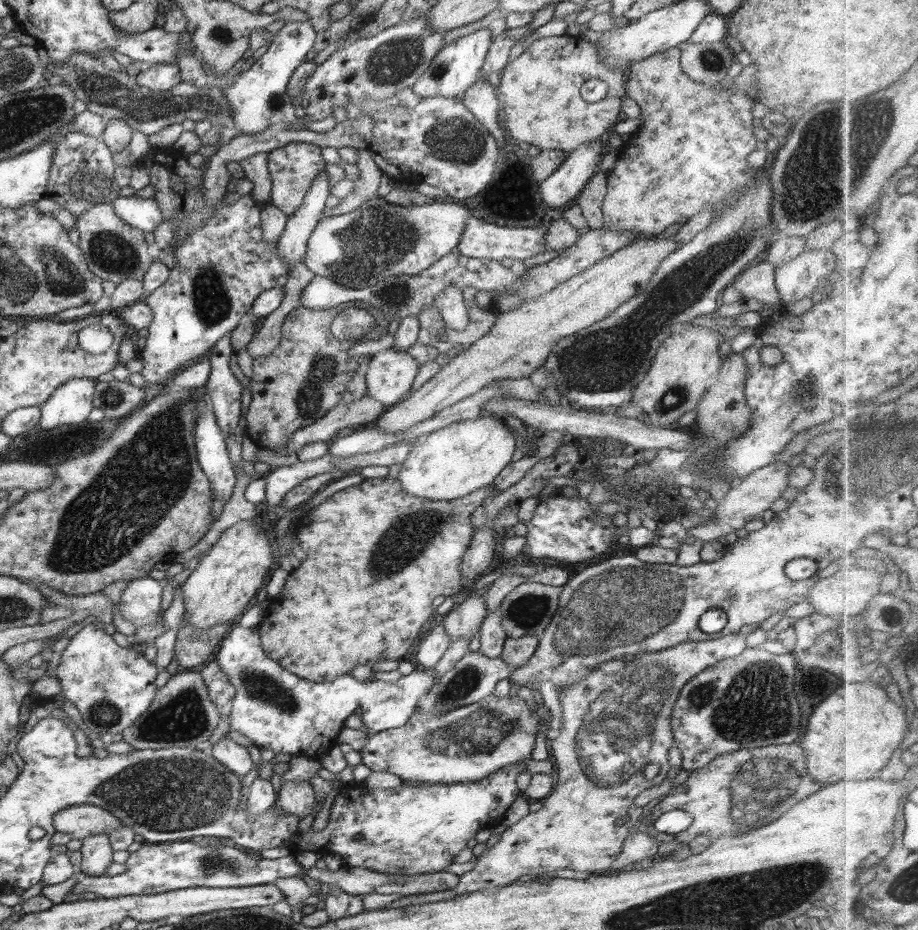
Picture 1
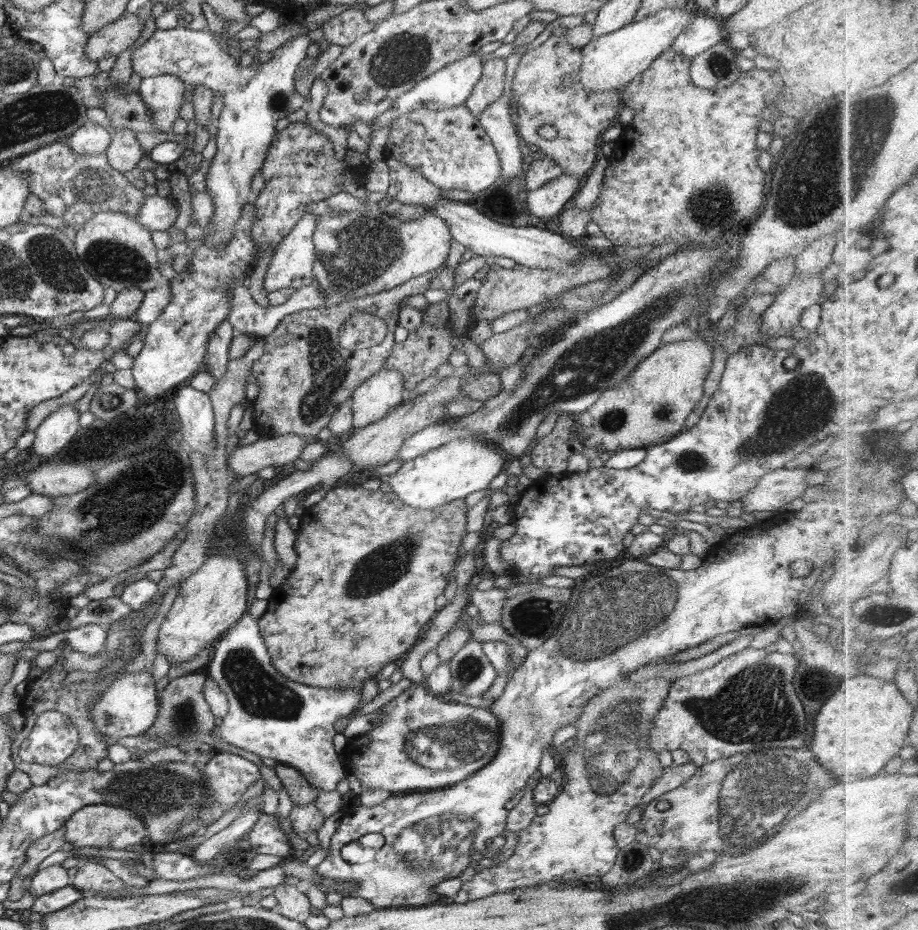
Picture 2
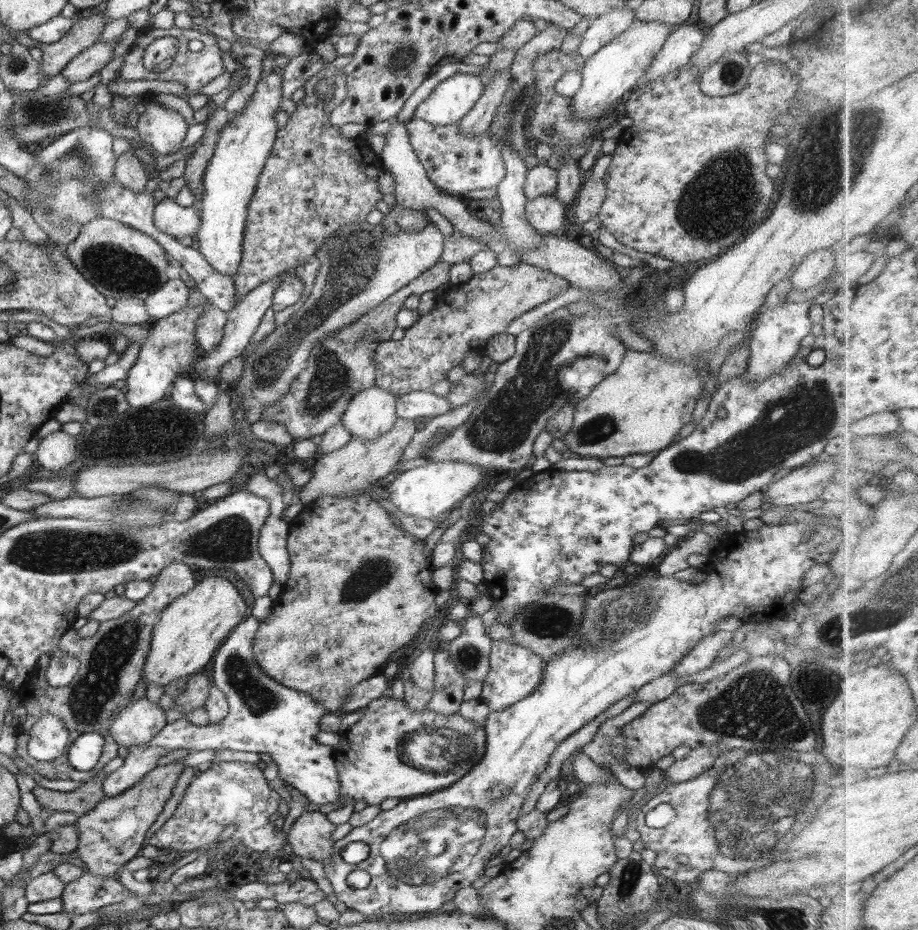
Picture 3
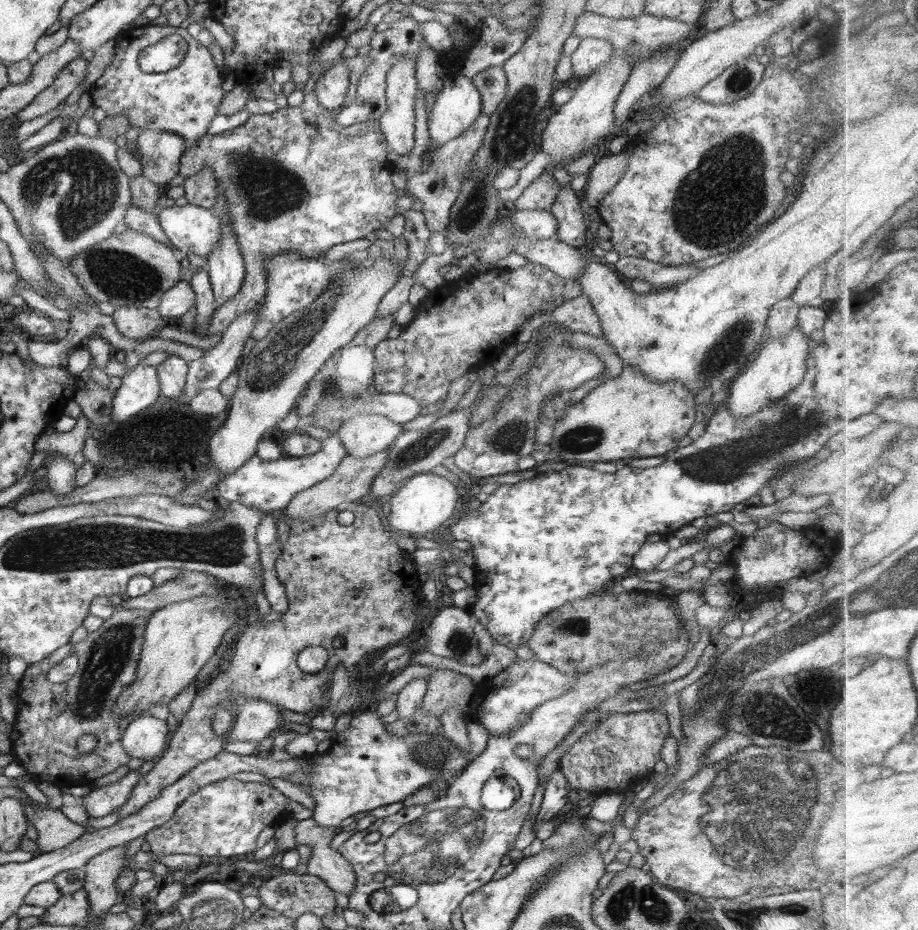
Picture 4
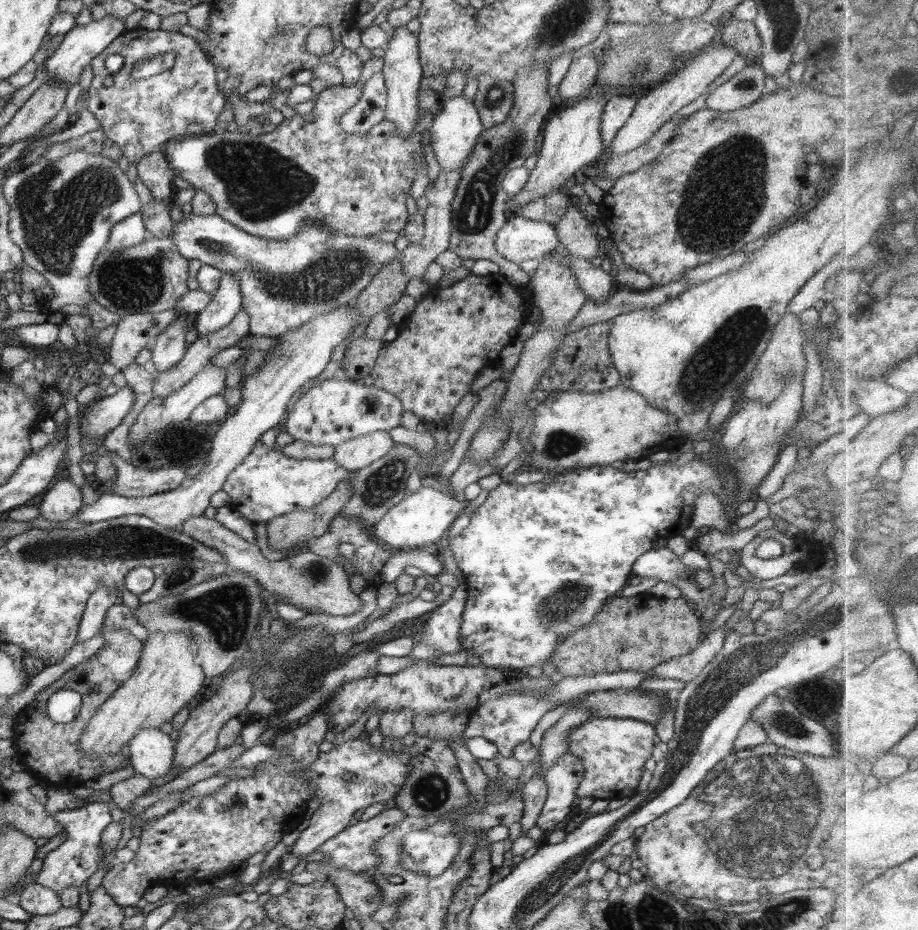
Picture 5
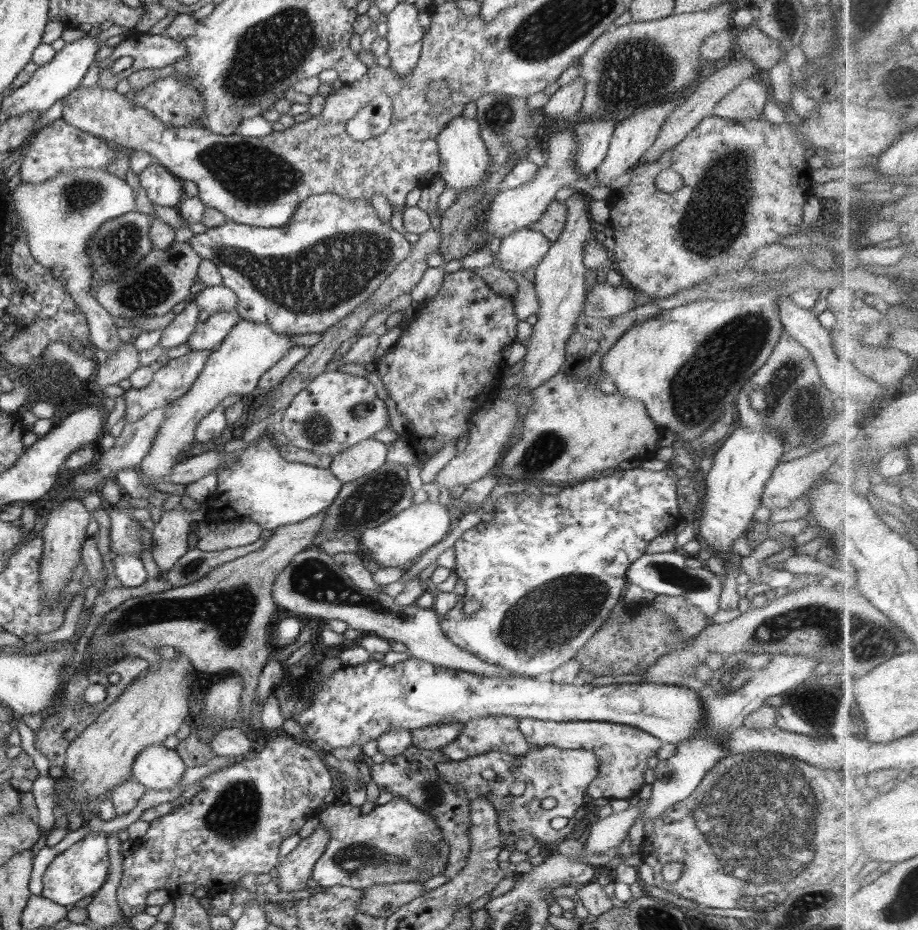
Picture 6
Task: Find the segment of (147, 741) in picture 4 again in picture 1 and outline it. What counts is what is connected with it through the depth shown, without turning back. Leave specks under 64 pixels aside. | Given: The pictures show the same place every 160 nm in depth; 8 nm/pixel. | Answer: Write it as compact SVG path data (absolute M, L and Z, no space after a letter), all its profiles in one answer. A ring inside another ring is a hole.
M86 624L76 636L74 636L71 640L69 640L69 644L67 648L62 652L62 657L60 658L60 664L57 668L55 668L55 676L60 680L60 684L62 685L62 696L67 698L78 710L80 714L82 714L82 718L84 724L90 730L94 730L99 734L103 734L106 732L110 732L110 734L120 734L128 725L132 724L138 717L145 714L148 710L148 707L151 705L151 702L154 700L154 697L157 693L156 685L154 684L154 680L156 680L156 675L158 674L158 668L156 665L150 663L142 655L141 652L135 652L131 647L122 648L122 646L118 646L116 642L113 640L113 636L108 636L103 630L97 630L93 624Z

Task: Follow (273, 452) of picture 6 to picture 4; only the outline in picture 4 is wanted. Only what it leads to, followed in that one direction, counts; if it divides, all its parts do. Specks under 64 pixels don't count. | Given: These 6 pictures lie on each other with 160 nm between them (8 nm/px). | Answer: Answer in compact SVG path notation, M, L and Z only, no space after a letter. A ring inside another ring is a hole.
M336 432L321 434L321 437L323 445L320 452L303 457L290 457L283 454L274 461L265 461L256 454L238 470L225 476L216 486L221 502L240 502L246 507L254 507L262 511L264 517L255 535L255 540L260 547L277 546L280 550L282 549L275 524L276 515L285 510L295 495L312 488L334 474L342 459L347 455L341 438Z

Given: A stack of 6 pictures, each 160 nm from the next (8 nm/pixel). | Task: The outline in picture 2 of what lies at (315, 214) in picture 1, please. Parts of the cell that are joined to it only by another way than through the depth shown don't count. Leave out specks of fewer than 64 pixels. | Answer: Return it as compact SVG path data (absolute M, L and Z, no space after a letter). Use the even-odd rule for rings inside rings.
M305 213L294 225L294 228L275 246L272 260L263 280L266 293L281 289L300 289L315 282L313 264L315 261L315 246L313 234L317 227L317 216Z

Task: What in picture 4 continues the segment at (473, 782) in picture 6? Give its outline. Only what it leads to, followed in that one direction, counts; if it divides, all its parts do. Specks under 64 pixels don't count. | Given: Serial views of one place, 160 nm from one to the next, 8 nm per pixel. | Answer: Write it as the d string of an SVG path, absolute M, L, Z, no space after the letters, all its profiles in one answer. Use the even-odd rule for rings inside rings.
M555 771L545 782L544 795L537 814L539 821L550 821L568 804L568 796L573 793L569 782L560 771Z

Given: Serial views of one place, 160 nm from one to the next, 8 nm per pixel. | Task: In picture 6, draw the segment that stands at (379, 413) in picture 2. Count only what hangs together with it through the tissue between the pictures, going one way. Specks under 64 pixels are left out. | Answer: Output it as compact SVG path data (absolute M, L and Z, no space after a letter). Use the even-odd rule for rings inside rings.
M371 438L363 440L360 444L333 455L329 469L344 485L378 470L386 462L387 452L388 444Z

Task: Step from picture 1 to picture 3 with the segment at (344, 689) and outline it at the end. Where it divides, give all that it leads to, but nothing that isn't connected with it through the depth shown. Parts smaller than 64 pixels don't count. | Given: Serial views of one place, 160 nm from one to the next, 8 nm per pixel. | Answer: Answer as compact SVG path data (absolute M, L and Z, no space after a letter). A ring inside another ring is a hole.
M252 615L246 618L232 630L232 633L214 653L212 682L227 696L229 704L229 711L224 720L214 725L198 726L190 723L185 718L178 719L168 723L148 742L131 746L128 748L128 755L124 758L124 765L106 777L102 783L106 797L116 796L128 790L131 786L135 786L146 774L157 768L159 758L162 758L168 752L172 752L172 750L185 748L191 750L191 752L199 750L236 750L236 752L268 753L278 765L278 779L285 782L285 784L289 784L294 790L301 792L308 798L309 802L317 805L337 802L340 783L338 782L338 769L336 769L335 749L324 744L318 744L315 739L316 733L320 730L318 721L328 712L309 694L290 689L262 672L253 653L254 636L256 636L260 624L258 618L254 618Z

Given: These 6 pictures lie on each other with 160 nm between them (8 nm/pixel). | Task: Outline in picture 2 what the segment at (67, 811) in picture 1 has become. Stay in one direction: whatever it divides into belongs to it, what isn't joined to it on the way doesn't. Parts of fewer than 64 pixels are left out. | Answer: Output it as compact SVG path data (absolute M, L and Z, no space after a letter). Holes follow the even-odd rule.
M93 804L79 808L64 822L66 840L75 848L94 846L98 848L114 848L114 850L129 849L133 844L141 844L148 836L144 821L129 808L107 804Z

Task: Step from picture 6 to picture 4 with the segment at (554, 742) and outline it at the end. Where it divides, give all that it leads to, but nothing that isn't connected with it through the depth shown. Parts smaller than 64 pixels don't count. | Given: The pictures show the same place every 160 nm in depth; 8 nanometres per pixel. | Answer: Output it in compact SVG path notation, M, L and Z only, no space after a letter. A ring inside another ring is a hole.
M663 708L611 714L565 750L559 760L558 771L564 774L573 793L586 790L599 796L632 790L654 772L654 764L662 759L661 748L668 735L668 719Z

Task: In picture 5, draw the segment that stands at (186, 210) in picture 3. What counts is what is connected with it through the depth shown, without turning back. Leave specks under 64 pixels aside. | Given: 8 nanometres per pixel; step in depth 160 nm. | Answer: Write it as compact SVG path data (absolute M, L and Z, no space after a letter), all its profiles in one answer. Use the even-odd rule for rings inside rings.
M192 212L173 228L169 237L174 239L180 254L187 259L200 260L202 264L209 264L221 272L231 272L240 285L243 311L250 317L249 334L276 337L300 328L311 318L334 310L362 293L374 275L400 254L393 242L378 240L376 236L329 233L322 225L304 223L292 238L270 241L243 231L215 212L204 216Z

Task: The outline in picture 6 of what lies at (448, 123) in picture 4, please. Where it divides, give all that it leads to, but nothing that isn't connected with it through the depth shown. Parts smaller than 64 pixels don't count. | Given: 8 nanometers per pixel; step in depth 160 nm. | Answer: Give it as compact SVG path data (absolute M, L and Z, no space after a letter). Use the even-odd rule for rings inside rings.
M459 116L450 121L446 128L438 135L438 154L440 156L440 170L438 176L445 181L445 184L463 192L463 190L475 190L483 183L489 175L490 157L485 143L479 135L480 125L476 118Z

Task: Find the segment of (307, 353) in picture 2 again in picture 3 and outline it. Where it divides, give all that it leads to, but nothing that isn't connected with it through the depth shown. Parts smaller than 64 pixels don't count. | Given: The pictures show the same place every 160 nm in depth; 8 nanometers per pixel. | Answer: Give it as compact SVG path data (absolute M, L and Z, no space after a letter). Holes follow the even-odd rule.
M441 261L436 263L387 300L382 301L368 314L340 330L331 332L320 344L315 344L306 370L291 382L288 392L274 404L265 406L262 418L286 426L293 439L312 439L314 436L323 435L340 423L352 398L358 392L375 386L374 361L370 360L374 358L377 344L392 338L392 332L397 327L396 315L404 307L404 301L413 295L420 297L424 292L434 293L441 284L448 283L450 265ZM369 330L376 333L376 340L369 341L365 337Z

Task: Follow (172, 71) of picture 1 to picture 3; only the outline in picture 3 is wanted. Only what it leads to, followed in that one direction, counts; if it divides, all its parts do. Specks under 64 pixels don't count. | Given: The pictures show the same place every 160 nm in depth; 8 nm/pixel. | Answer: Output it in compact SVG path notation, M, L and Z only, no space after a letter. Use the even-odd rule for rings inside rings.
M154 95L146 96L146 110L134 127L143 144L152 146L156 154L173 155L180 151L190 124L183 115L172 109L162 109Z

